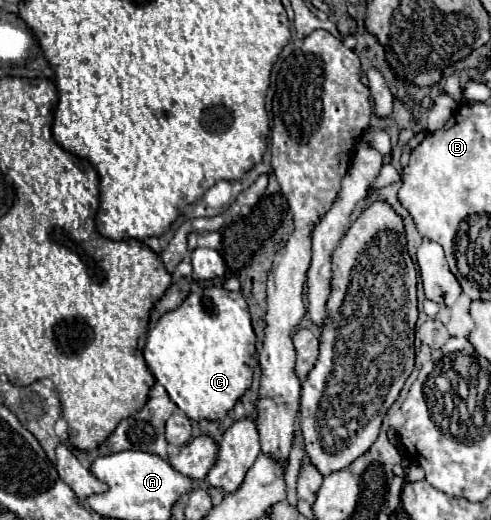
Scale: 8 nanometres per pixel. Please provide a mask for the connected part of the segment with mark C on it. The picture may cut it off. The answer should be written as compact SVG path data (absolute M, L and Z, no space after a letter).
M208 287L200 293L192 291L178 309L160 317L148 331L144 359L156 381L192 421L222 421L252 385L254 343L256 335L242 293Z

